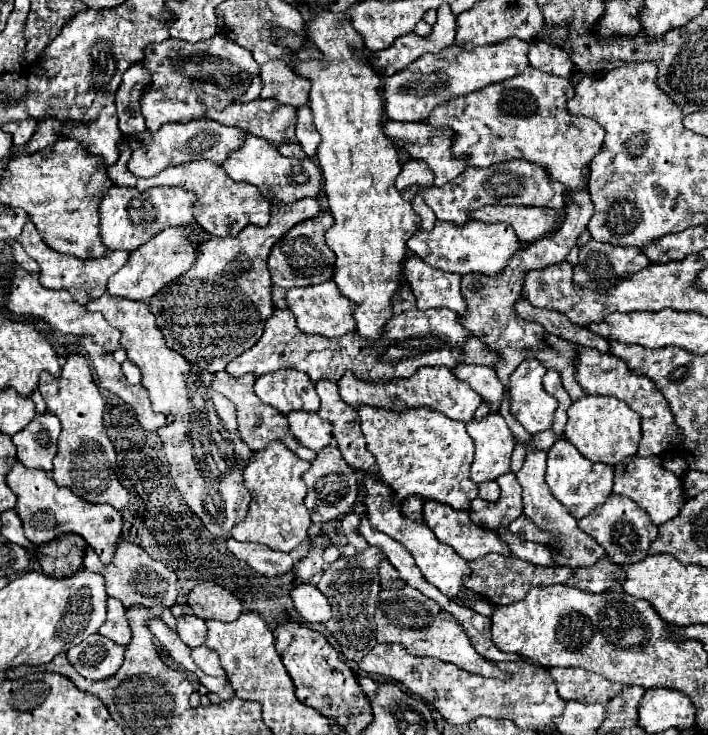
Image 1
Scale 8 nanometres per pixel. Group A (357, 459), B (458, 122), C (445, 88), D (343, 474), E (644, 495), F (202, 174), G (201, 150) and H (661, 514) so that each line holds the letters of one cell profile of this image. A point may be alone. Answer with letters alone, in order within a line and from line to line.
A
B
C
D
E H
F
G

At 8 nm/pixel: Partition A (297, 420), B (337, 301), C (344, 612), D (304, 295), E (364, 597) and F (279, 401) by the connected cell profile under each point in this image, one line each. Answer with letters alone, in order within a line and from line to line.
A
B D
C E
F

